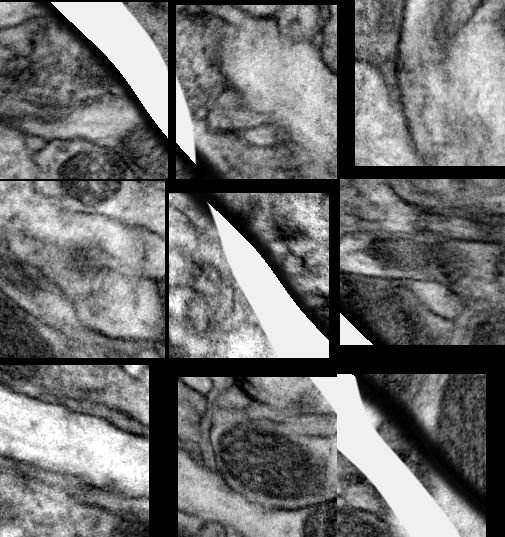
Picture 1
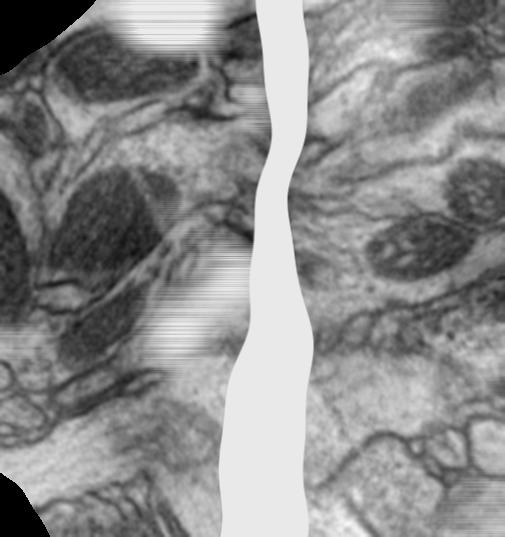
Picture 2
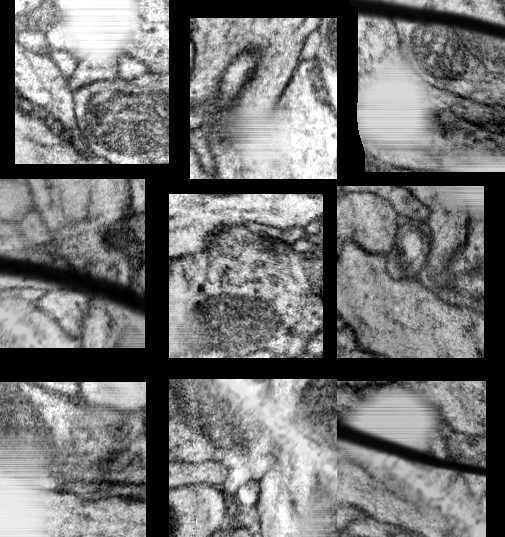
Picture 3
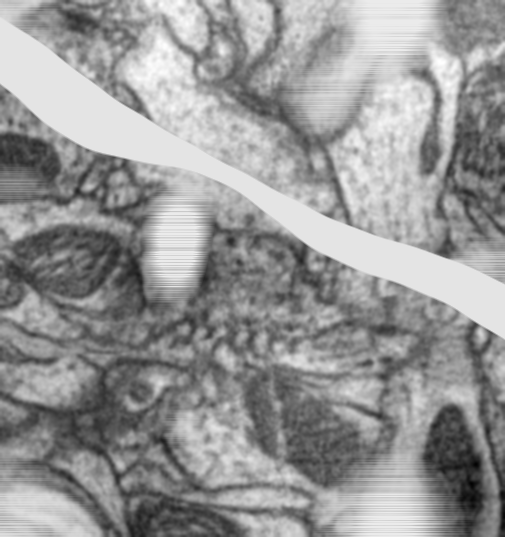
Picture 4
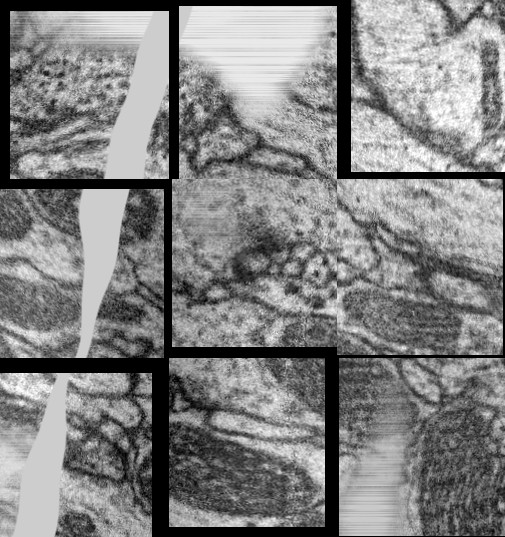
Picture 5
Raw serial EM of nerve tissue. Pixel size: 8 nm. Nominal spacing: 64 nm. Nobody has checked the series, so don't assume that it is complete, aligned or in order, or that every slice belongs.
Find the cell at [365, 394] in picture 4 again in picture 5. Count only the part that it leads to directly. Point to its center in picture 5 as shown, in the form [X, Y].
[420, 380]

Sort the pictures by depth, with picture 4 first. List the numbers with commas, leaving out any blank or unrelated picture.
4, 3, 1, 2, 5

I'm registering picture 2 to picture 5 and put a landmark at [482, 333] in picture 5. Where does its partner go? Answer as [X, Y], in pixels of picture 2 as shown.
[39, 373]

